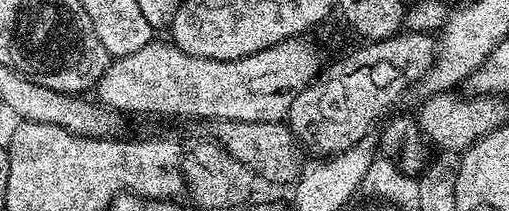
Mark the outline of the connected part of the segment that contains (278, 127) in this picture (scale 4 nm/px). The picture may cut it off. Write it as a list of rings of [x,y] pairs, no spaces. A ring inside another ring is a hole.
[[[216,121],[215,126],[211,130],[210,137],[218,142],[220,146],[225,148],[225,152],[229,152],[229,156],[233,156],[241,164],[245,164],[245,168],[249,168],[251,173],[263,178],[267,182],[276,182],[277,185],[283,186],[294,183],[299,175],[305,170],[303,157],[305,151],[300,146],[298,140],[293,136],[290,126],[286,121],[281,122],[220,122]]]

